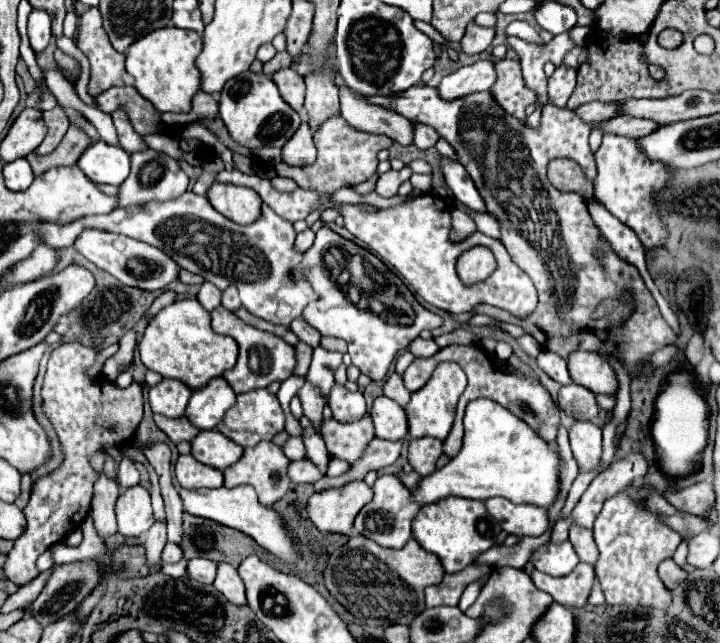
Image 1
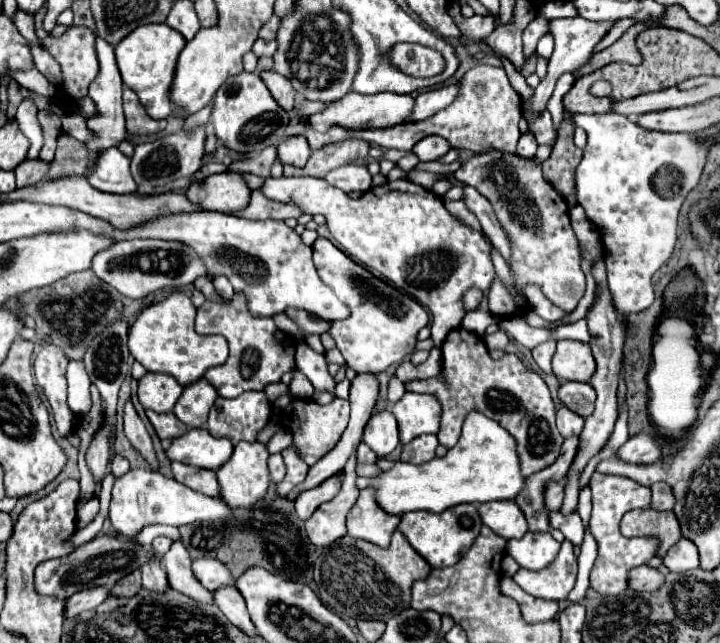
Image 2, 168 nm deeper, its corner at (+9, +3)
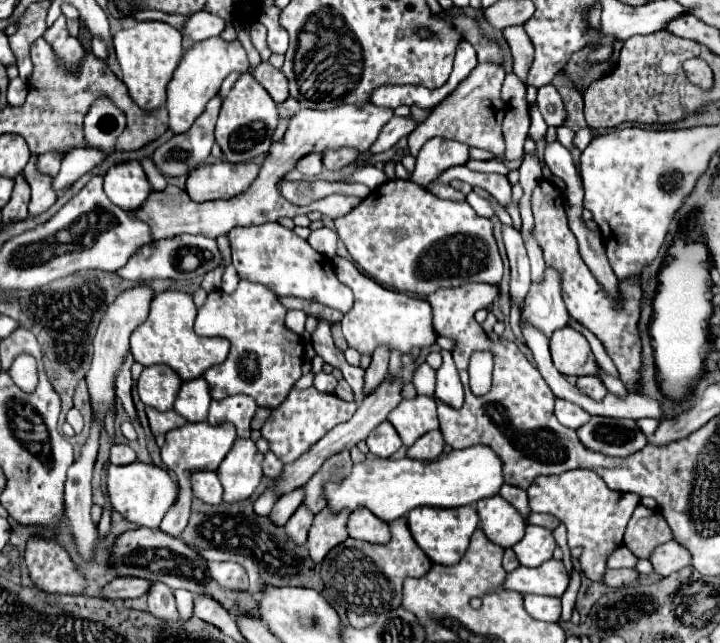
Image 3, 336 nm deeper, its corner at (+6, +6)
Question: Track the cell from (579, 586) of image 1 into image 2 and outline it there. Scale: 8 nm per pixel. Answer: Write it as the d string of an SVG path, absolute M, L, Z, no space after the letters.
M565 540L551 566L545 566L543 570L535 570L535 572L519 568L513 580L527 594L535 598L565 600L575 586L575 576L577 576L577 560L573 554L573 544Z

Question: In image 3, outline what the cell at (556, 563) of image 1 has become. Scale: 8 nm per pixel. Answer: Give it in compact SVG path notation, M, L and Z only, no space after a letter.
M528 525L526 535L512 549L522 565L538 567L552 557L554 549L556 549L556 541L552 537L552 531L548 531L544 527Z

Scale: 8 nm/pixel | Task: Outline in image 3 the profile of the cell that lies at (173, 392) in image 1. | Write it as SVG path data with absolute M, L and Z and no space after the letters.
M150 365L150 367L144 367L136 387L144 405L150 405L158 411L168 411L174 405L180 385L182 385L182 379L170 367Z

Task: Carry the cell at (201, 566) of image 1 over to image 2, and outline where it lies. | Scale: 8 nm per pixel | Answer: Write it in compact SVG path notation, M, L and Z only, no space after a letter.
M215 558L193 560L193 572L197 580L211 592L223 586L235 586L235 578L231 576L229 568L221 560L215 560Z

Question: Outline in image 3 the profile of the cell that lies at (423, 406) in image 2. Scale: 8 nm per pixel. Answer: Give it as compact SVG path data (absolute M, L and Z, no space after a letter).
M416 395L414 399L402 399L394 411L390 411L388 421L396 427L402 443L410 447L424 433L438 429L436 403L432 397Z

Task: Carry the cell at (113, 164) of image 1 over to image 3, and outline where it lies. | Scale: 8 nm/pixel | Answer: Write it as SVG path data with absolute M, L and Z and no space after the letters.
M128 159L114 163L104 175L108 199L124 211L136 211L150 193L150 183L138 161Z

